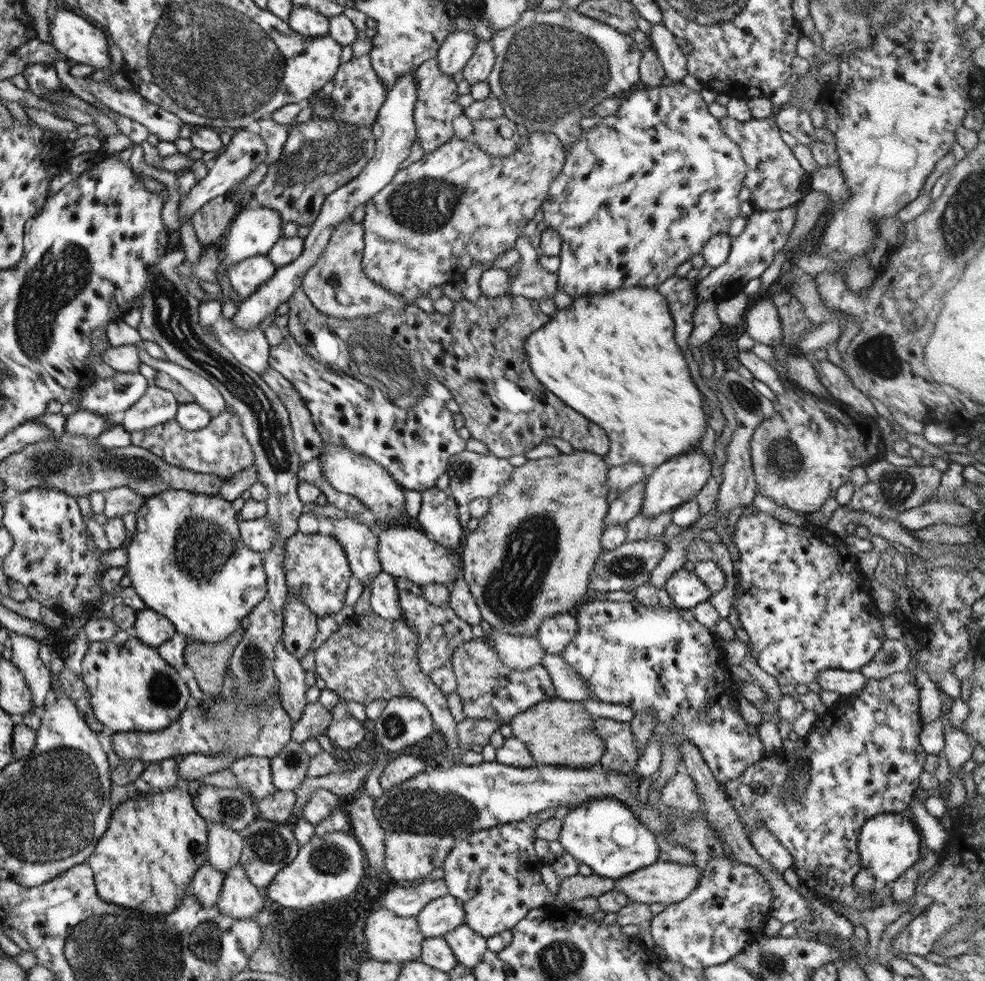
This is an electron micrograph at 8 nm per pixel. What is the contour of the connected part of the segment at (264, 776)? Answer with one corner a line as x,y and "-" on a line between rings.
240,756
230,763
229,769
237,779
238,787
257,801
275,791
268,758

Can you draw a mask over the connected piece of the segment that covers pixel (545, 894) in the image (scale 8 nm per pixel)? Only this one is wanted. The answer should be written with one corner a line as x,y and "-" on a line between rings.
528,821
508,822
469,833
465,838
458,838
454,847
447,853
441,866
447,892
462,902
464,923
483,939
491,938
502,931
510,931
530,910
556,904
555,898
538,873
542,860
535,854
535,839
534,827
529,825

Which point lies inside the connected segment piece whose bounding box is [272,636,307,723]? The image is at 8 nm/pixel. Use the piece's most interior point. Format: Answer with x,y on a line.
291,687

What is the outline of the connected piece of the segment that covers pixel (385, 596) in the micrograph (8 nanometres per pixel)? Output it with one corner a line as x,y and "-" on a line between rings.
383,571
376,574
369,584
369,606
382,620
393,621
400,618
399,596
395,584
394,576

